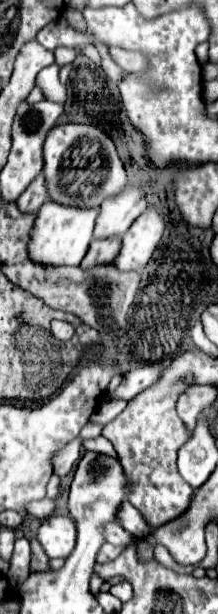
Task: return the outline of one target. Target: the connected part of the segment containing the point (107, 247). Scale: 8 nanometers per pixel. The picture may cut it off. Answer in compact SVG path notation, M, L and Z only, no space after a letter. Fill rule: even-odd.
M121 237L111 239L93 239L87 255L83 257L83 269L99 265L99 263L111 263L121 251Z

